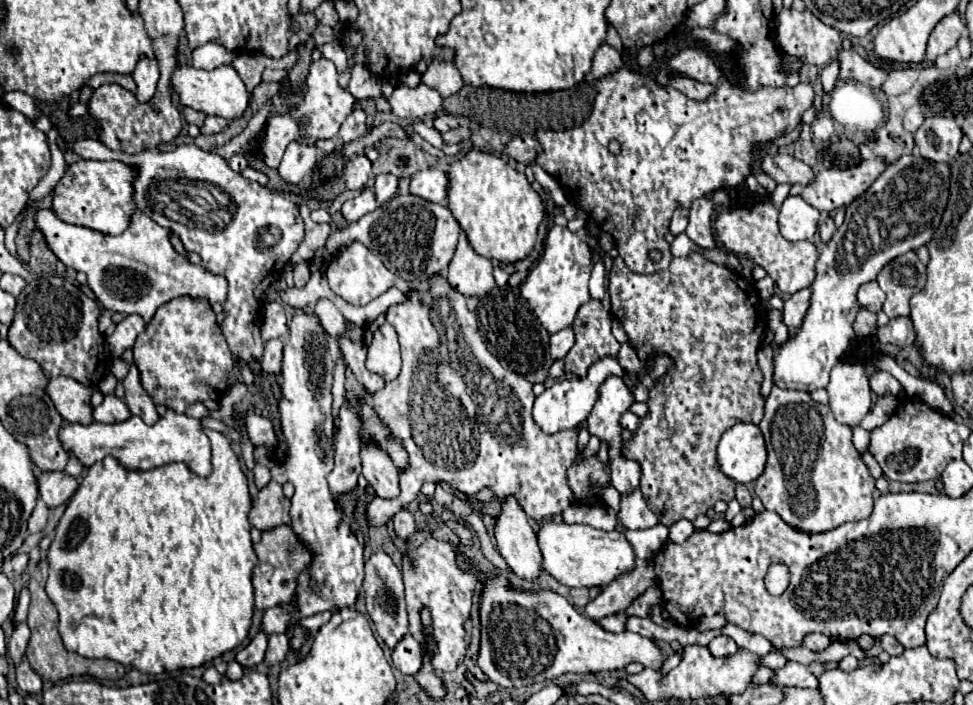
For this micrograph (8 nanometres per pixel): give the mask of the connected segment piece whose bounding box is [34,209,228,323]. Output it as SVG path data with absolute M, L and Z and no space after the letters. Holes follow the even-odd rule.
M52 209L34 211L36 229L44 235L52 253L76 271L84 271L88 287L104 309L122 315L138 313L148 323L158 305L182 295L204 297L210 303L224 303L228 295L228 281L222 275L214 275L202 265L190 263L188 257L174 251L170 243L172 229L160 227L146 213L136 211L130 227L120 235L106 235L82 225L70 225L60 221ZM138 289L144 289L138 297Z

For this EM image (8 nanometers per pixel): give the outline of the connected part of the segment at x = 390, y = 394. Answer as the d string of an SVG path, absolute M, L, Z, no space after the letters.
M432 275L426 291L410 289L406 293L406 301L390 305L386 309L386 321L398 333L402 371L394 381L386 383L372 395L372 405L392 433L404 443L410 457L410 467L400 475L402 495L398 499L375 497L368 503L364 511L366 525L386 525L400 509L406 509L416 499L422 483L426 481L446 481L466 495L476 495L482 487L492 487L496 499L504 499L504 495L516 495L526 515L536 521L544 521L562 513L574 501L566 471L578 455L578 429L548 435L532 423L532 403L536 399L532 383L518 373L504 369L500 361L486 349L482 337L478 335L478 317L466 307L466 297L452 289L442 275Z

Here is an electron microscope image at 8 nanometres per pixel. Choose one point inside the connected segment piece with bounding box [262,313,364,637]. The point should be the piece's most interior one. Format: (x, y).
(333, 580)

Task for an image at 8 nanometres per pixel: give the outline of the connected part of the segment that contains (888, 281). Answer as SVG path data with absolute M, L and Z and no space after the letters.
M914 251L904 253L890 261L878 275L878 283L886 293L884 313L894 319L910 315L910 297L918 293L926 283L926 267L920 263Z

